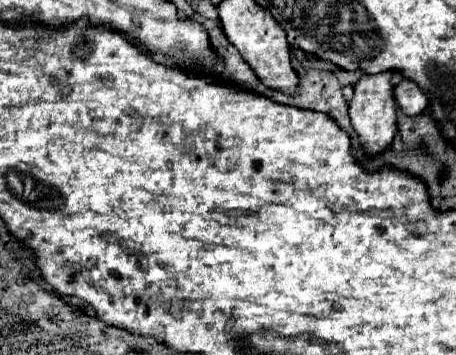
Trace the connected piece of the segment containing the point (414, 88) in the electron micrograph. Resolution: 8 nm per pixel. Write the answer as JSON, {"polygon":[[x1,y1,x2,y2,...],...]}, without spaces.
{"polygon":[[402,80,394,88,394,96,396,96,396,102,400,104,400,108,404,110,406,116,416,116,416,114,424,112,428,106,424,92,420,92,418,84,412,80]]}

